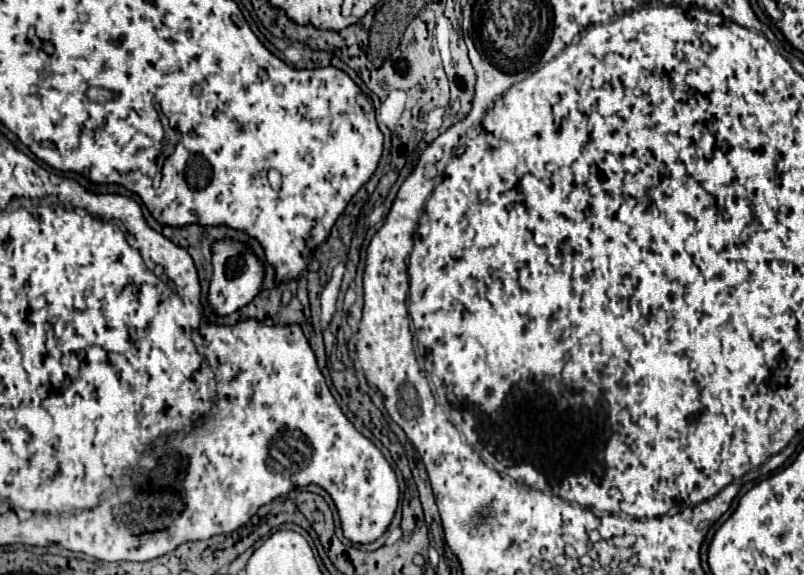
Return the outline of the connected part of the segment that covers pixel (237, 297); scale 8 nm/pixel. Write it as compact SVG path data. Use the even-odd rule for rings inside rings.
M217 241L211 247L213 276L208 290L208 301L211 309L219 315L229 315L241 307L245 307L257 293L263 281L263 267L255 259L253 253L249 253L247 247L233 245L233 241ZM219 261L223 261L219 265ZM239 267L243 267L243 270Z

